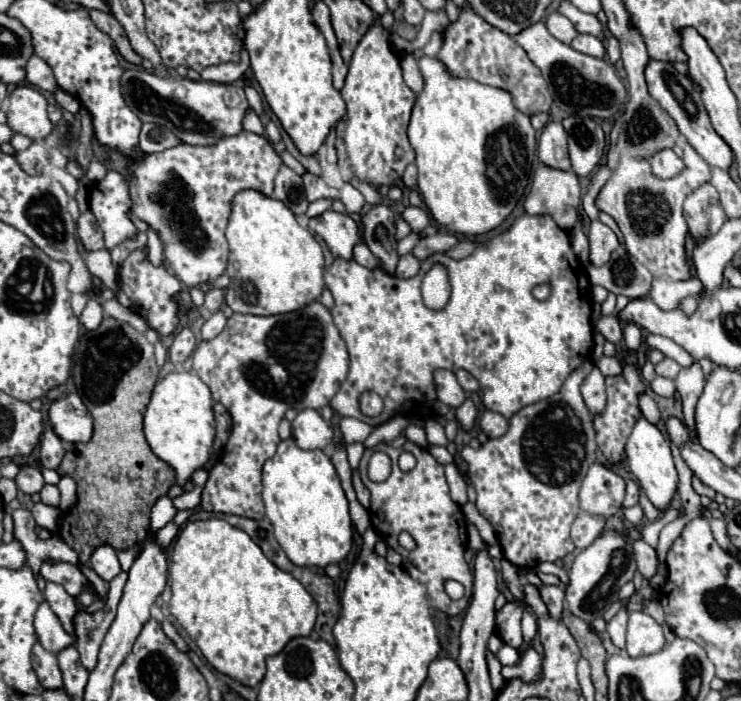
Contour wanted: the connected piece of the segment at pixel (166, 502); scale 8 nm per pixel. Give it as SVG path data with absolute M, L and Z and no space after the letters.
M168 496L160 498L152 508L152 522L150 522L150 534L156 534L160 528L164 528L170 520L174 520L176 508L172 506L172 500Z

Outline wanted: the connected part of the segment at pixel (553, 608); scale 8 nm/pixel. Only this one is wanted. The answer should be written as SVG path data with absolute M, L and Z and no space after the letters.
M542 586L540 588L542 600L548 606L548 612L554 620L562 618L562 610L564 610L564 590L560 586Z

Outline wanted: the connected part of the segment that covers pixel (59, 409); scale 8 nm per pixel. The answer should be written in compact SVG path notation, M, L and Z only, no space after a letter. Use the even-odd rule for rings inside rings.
M76 394L54 400L48 412L50 426L64 442L88 442L92 438L92 416L76 398Z

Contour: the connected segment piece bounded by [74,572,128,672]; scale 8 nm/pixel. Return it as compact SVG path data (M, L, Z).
M120 572L110 582L108 600L106 600L102 610L98 610L94 614L88 614L82 610L74 618L76 650L80 652L80 662L88 672L92 672L96 662L98 662L98 650L100 650L100 644L104 640L104 634L108 632L108 628L116 616L116 608L118 608L118 602L122 598L126 576L128 576L128 572Z

